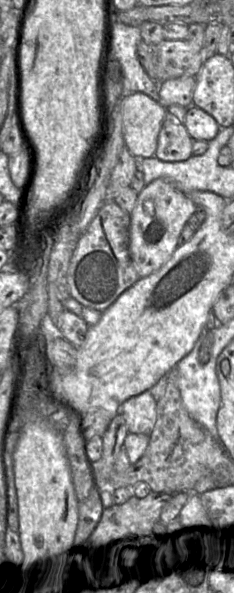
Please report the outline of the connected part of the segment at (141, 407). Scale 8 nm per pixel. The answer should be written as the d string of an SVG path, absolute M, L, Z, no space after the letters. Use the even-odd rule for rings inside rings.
M145 391L126 400L119 409L129 433L150 434L156 420L156 401L150 391Z

